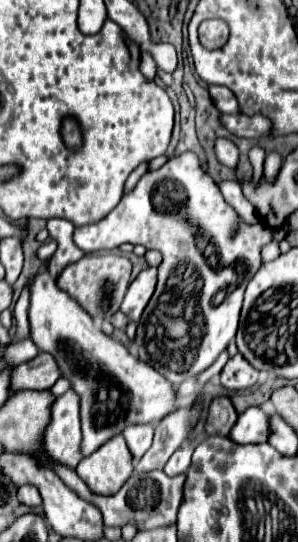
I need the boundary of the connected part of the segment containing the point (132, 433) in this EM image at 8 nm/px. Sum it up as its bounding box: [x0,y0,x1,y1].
[122,424,154,462]

